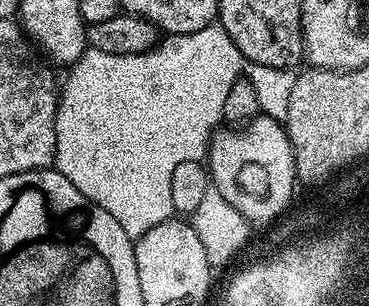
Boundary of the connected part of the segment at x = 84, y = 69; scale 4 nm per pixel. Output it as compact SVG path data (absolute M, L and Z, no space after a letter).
M217 21L191 35L171 35L163 38L150 50L142 51L138 55L113 55L87 49L69 68L70 76L67 77L66 83L64 79L60 87L58 112L56 113L54 167L61 175L68 177L68 181L72 181L72 185L76 185L76 189L80 189L80 193L84 193L84 197L88 197L93 203L100 205L100 209L112 213L112 217L116 217L116 221L120 221L120 229L124 229L124 233L128 233L132 237L148 233L148 229L160 225L165 219L169 219L175 214L172 205L172 173L176 170L176 165L180 165L180 161L192 161L193 159L202 161L207 158L210 139L223 122L224 100L228 98L228 91L232 89L232 85L243 78L242 67L244 68L244 60L240 49L236 49L232 37L228 37L222 24Z

